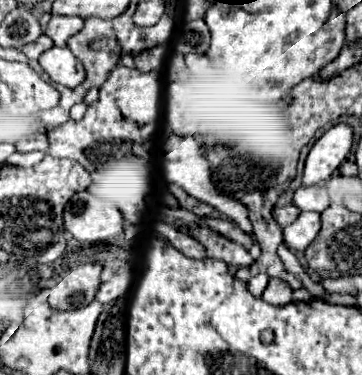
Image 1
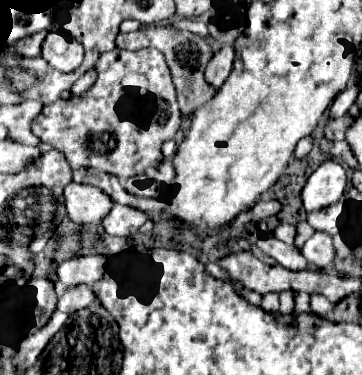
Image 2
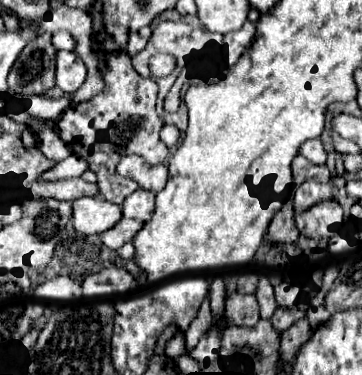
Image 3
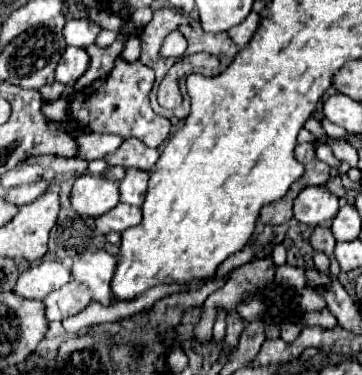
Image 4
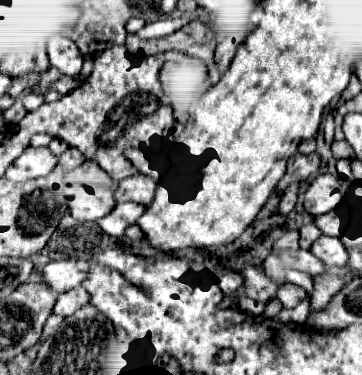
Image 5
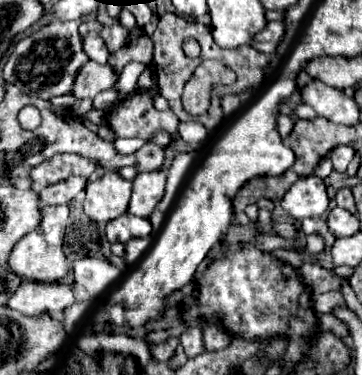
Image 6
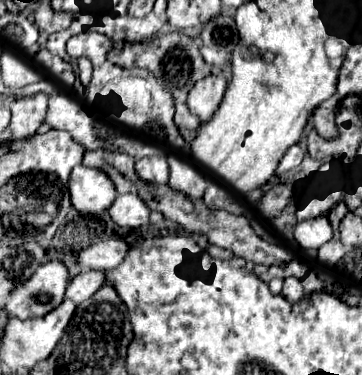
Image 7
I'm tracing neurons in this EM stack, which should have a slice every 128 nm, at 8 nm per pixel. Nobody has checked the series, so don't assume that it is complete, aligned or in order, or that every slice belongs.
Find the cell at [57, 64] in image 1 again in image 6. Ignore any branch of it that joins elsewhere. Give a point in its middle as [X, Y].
[95, 78]

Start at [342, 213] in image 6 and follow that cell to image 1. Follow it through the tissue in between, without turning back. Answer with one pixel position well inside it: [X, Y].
[308, 199]

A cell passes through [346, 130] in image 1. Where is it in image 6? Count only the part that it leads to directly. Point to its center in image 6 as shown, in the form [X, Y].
[309, 199]

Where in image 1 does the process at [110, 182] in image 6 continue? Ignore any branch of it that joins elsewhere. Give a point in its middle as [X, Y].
[91, 219]

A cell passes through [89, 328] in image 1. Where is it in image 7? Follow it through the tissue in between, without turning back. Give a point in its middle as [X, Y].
[25, 344]

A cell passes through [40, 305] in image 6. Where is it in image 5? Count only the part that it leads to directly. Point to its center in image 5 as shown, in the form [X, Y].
[59, 276]

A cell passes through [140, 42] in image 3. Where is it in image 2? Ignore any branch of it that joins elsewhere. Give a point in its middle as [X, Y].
[197, 27]

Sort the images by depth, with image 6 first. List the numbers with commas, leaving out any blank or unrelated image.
6, 4, 3, 5, 2, 7, 1

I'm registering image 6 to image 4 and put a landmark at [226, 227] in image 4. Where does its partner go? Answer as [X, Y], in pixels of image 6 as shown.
[210, 216]

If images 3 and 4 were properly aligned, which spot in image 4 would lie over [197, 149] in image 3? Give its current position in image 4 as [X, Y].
[195, 138]

